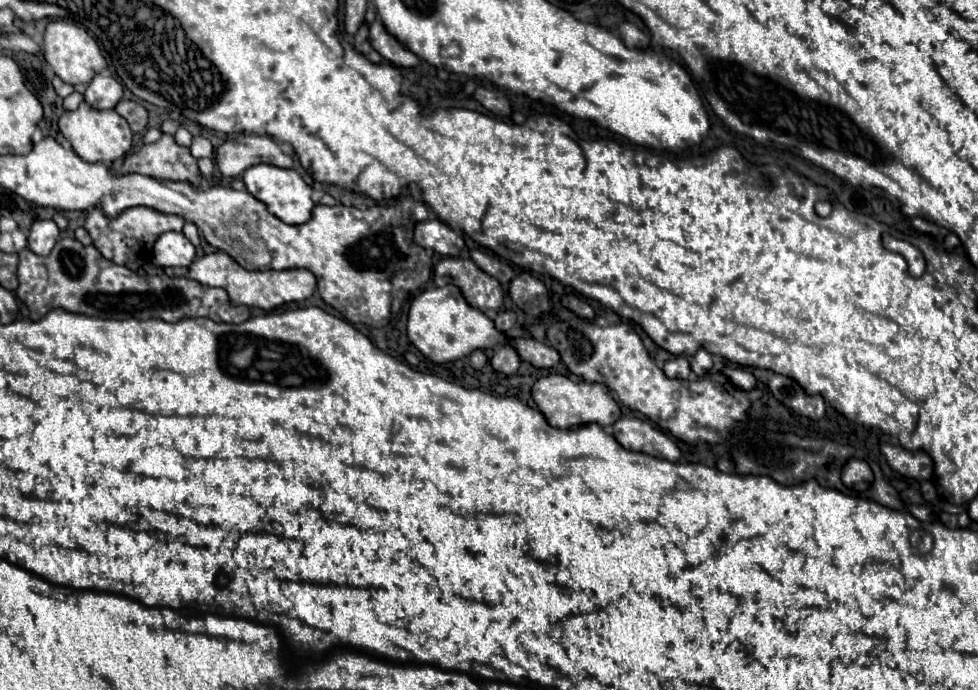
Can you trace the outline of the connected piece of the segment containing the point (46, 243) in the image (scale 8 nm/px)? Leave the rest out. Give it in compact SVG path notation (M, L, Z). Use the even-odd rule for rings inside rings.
M52 219L34 221L30 235L28 235L28 247L36 255L48 255L52 251L52 247L56 245L58 235L60 235L60 229L56 227L56 223Z

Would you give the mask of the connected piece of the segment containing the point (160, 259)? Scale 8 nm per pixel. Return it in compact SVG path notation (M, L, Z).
M168 231L160 235L154 245L154 263L160 267L188 267L194 257L196 249L184 233Z

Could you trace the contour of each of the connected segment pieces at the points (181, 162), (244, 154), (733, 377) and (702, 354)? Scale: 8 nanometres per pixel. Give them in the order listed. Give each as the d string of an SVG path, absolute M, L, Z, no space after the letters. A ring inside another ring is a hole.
M162 135L152 145L142 145L138 153L126 157L120 173L142 173L156 179L190 181L200 187L202 173L198 161L192 157L188 147L176 145L172 135Z
M240 135L222 143L216 151L216 163L226 179L242 175L248 167L258 163L268 163L274 167L290 169L292 157L284 155L280 147L270 137L260 135Z
M727 365L723 369L723 373L735 386L743 390L751 390L756 387L756 378L742 367Z
M698 349L692 357L692 371L700 377L704 373L708 373L712 369L712 355L706 351L706 349Z

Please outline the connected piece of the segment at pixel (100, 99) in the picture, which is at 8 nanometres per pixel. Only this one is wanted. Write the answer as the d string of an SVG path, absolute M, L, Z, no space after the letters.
M96 75L86 87L84 99L94 109L114 109L118 101L122 101L122 95L124 95L124 87L118 79Z

